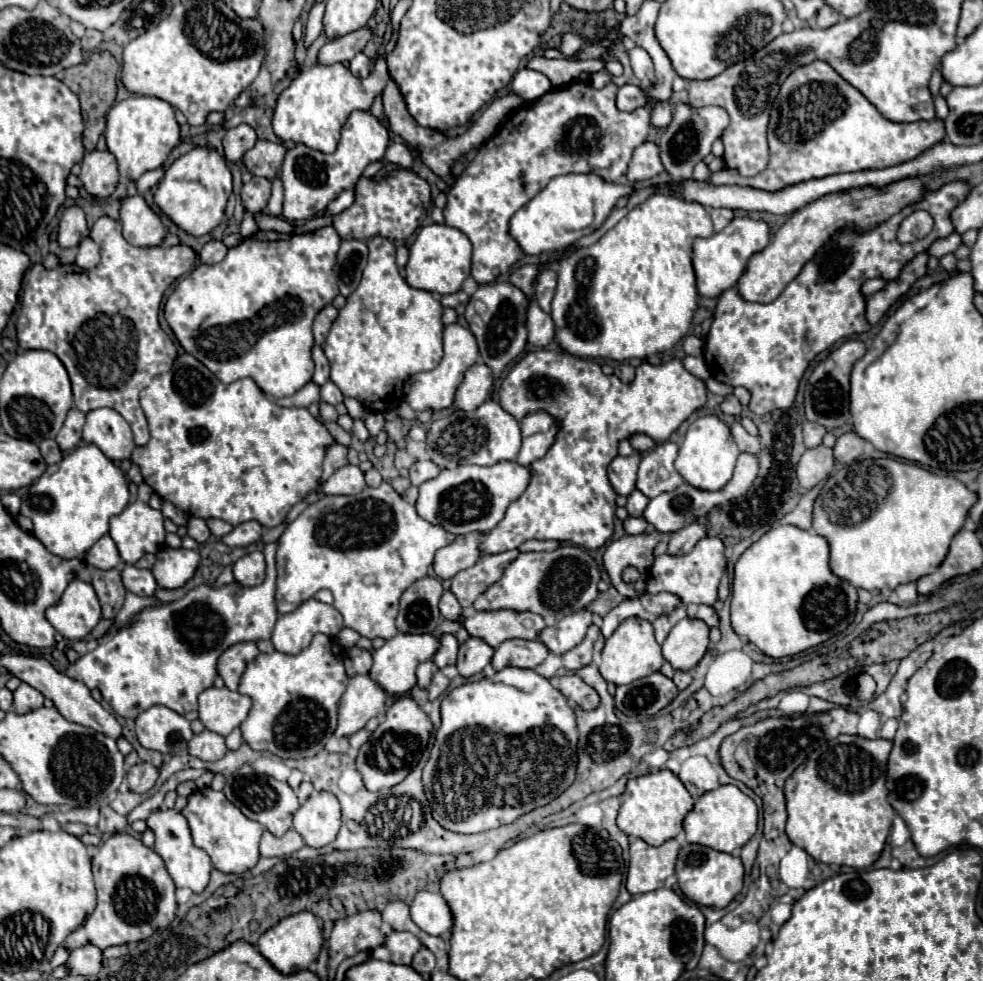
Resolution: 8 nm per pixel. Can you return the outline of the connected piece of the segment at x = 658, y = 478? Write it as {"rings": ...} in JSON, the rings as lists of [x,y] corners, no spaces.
{"rings":[[[670,440],[646,452],[638,468],[636,488],[648,498],[656,498],[658,494],[670,492],[676,486],[684,484],[684,478],[674,468],[676,456],[678,456],[678,446]]]}

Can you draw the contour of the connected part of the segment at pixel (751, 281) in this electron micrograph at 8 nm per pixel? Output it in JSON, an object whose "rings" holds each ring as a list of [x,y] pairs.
{"rings":[[[906,178],[900,182],[894,182],[886,186],[884,190],[864,186],[864,188],[854,188],[838,194],[828,194],[822,196],[808,206],[796,210],[774,234],[772,242],[762,250],[752,254],[748,260],[748,266],[744,268],[744,274],[738,278],[736,290],[738,296],[746,302],[774,302],[784,286],[796,278],[796,274],[802,270],[802,266],[816,254],[816,250],[842,226],[852,226],[856,230],[870,230],[876,224],[888,220],[892,214],[900,212],[904,206],[920,200],[924,194],[920,178]]]}

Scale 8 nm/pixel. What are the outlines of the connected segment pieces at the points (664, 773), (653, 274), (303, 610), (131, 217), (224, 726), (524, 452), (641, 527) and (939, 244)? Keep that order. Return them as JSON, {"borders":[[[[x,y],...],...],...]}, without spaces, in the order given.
{"borders":[[[[658,770],[652,774],[642,774],[630,778],[626,792],[620,796],[622,806],[618,812],[618,828],[628,836],[638,836],[650,846],[660,846],[682,832],[682,822],[692,810],[694,800],[676,774],[670,770]]],[[[652,194],[640,206],[632,208],[614,228],[596,244],[580,248],[558,264],[558,284],[552,300],[552,320],[556,324],[556,342],[580,358],[606,360],[650,360],[652,356],[674,348],[690,330],[694,310],[698,308],[698,290],[692,270],[692,242],[696,236],[714,234],[708,210],[696,202],[684,202],[668,194]]],[[[308,600],[308,604],[296,608],[292,614],[282,614],[278,618],[272,632],[272,644],[278,652],[300,654],[314,634],[322,632],[336,636],[342,626],[340,612],[334,606]]],[[[140,194],[120,200],[120,222],[124,238],[132,246],[158,246],[166,236],[160,218],[150,210]]],[[[206,688],[200,698],[200,722],[222,736],[228,736],[236,726],[240,726],[252,706],[252,700],[240,692],[228,688]]],[[[538,410],[526,414],[520,420],[520,426],[522,426],[522,448],[516,462],[522,466],[530,466],[534,460],[542,458],[548,452],[558,434],[560,422],[552,414]]],[[[628,516],[624,520],[626,534],[644,534],[646,528],[648,528],[648,522],[644,518],[632,518],[632,516]]],[[[952,232],[950,236],[936,240],[936,242],[928,248],[928,254],[934,256],[934,258],[942,258],[942,256],[946,256],[946,254],[954,254],[960,244],[962,244],[962,238],[960,238],[956,232]]]]}

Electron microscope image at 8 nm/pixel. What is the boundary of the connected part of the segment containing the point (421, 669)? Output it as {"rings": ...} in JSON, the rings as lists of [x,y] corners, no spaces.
{"rings":[[[428,660],[428,662],[422,662],[420,666],[418,666],[418,670],[416,670],[416,686],[418,688],[428,688],[428,684],[430,684],[430,680],[432,680],[432,660]]]}

